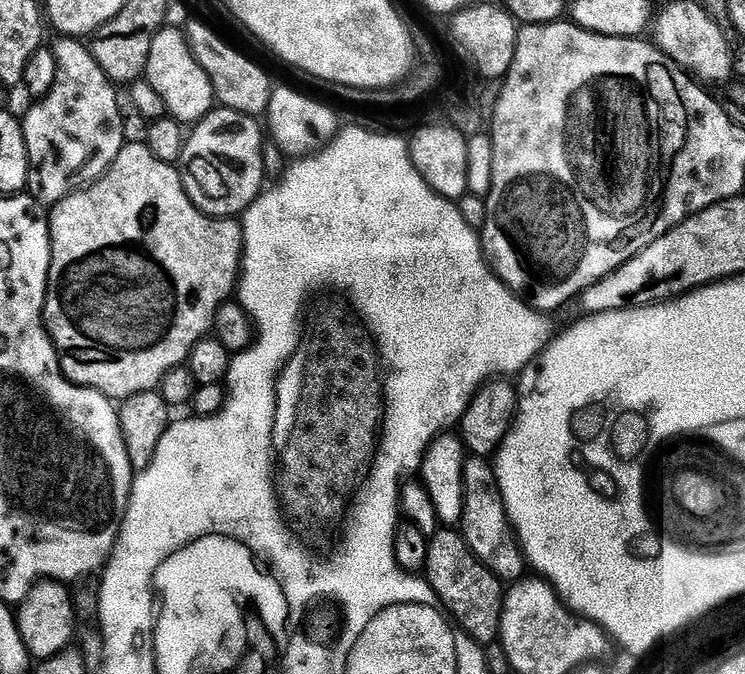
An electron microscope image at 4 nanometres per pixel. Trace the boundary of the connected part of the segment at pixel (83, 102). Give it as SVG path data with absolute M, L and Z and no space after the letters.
M60 38L54 44L58 62L58 78L47 96L37 99L28 113L23 113L22 123L26 150L28 151L27 191L44 206L55 206L67 196L88 187L107 172L125 146L124 117L120 112L120 100L116 97L117 85L94 62L91 47L80 38Z

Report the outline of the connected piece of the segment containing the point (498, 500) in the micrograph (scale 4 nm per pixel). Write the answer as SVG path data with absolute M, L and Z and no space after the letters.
M469 455L464 461L464 513L459 527L470 550L500 581L515 582L525 575L526 557L496 484L496 469L483 456Z

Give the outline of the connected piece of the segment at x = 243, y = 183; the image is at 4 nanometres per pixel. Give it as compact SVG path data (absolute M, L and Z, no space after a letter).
M223 106L213 107L212 111L187 133L179 163L186 169L187 179L191 183L193 180L197 190L204 195L199 197L198 203L207 216L239 217L247 212L260 197L260 193L265 191L264 136L266 140L265 129L257 117L247 116Z

